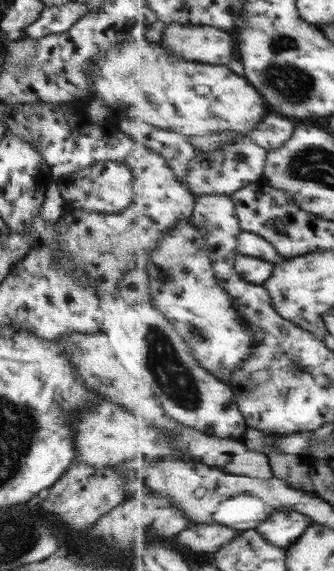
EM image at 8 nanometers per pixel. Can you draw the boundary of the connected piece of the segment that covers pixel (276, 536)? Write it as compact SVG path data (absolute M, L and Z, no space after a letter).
M285 508L275 512L256 528L271 545L278 545L283 549L291 547L313 522L310 516L295 509Z

